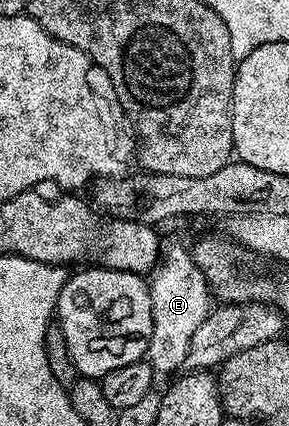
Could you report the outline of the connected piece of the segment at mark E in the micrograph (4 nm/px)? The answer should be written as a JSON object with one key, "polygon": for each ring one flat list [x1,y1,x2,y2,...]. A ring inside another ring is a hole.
{"polygon":[[171,244,162,249,158,264,149,276,151,305,153,306,153,334,149,338,147,355,148,364,156,373,176,373,183,368,185,354,189,354,189,342,193,334,201,327,201,322,211,312,213,297,211,287,207,285,205,274,193,262,190,251,179,244]]}

